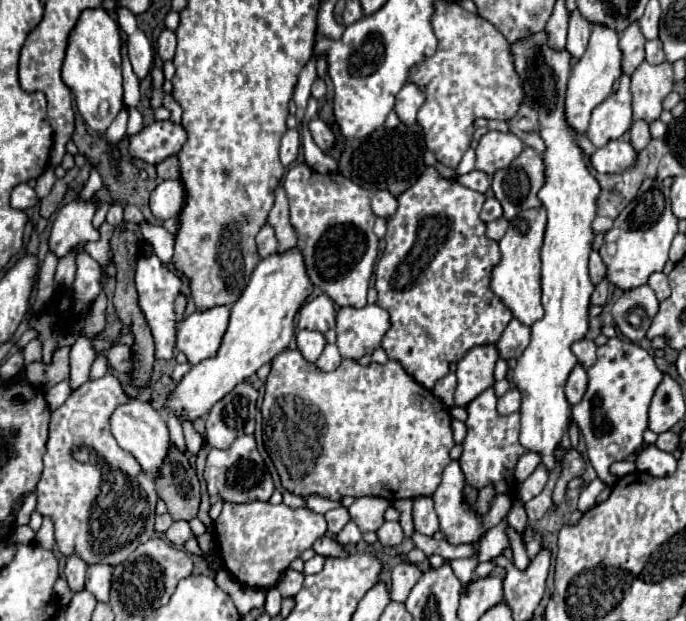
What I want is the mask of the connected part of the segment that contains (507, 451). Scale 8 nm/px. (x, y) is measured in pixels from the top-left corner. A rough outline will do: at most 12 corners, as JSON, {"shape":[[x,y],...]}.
{"shape":[[487,388],[467,406],[459,464],[467,484],[511,494],[525,454],[519,414]]}

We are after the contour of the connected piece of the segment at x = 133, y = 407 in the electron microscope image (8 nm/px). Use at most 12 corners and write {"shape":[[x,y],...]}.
{"shape":[[131,400],[113,412],[117,444],[157,478],[169,452],[165,412]]}

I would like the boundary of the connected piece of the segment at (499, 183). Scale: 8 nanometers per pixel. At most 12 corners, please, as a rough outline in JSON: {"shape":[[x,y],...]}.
{"shape":[[525,146],[493,176],[493,192],[511,220],[539,208],[543,158]]}

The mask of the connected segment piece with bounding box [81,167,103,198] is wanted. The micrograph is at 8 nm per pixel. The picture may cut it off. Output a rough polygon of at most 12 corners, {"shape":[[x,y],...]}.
{"shape":[[92,167],[83,198],[91,196],[103,186],[97,169]]}

